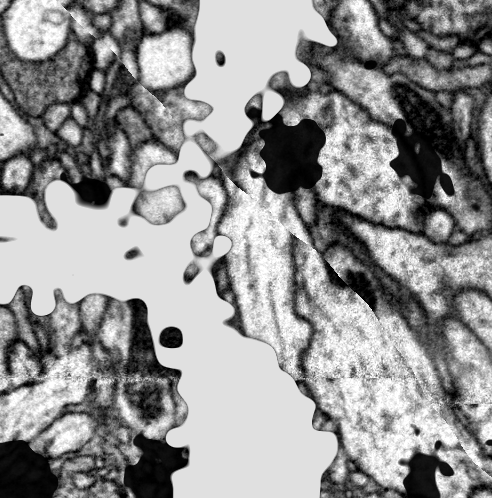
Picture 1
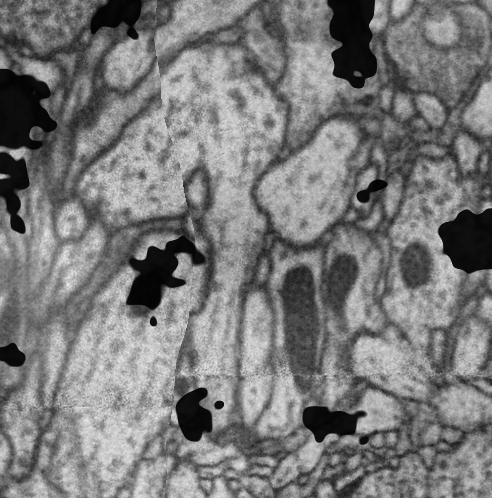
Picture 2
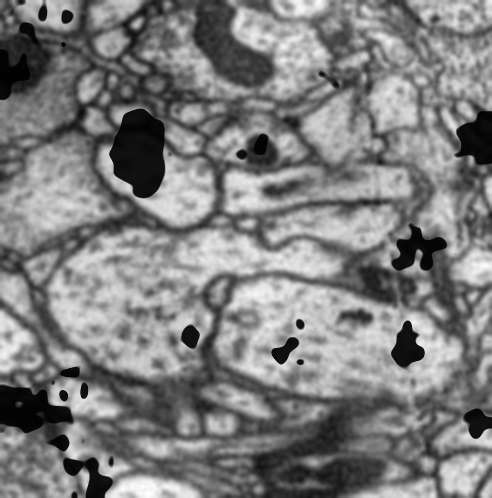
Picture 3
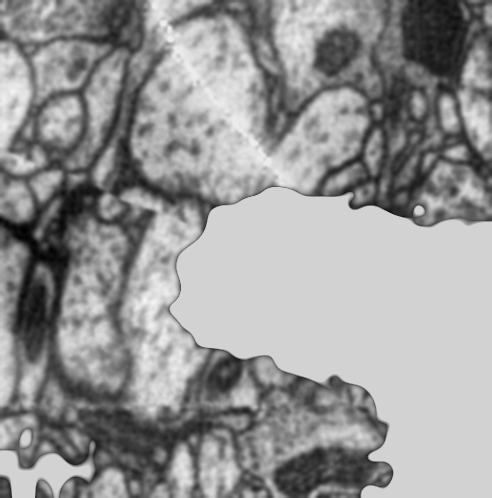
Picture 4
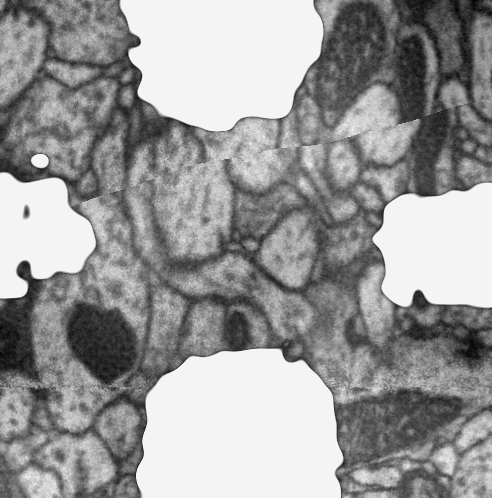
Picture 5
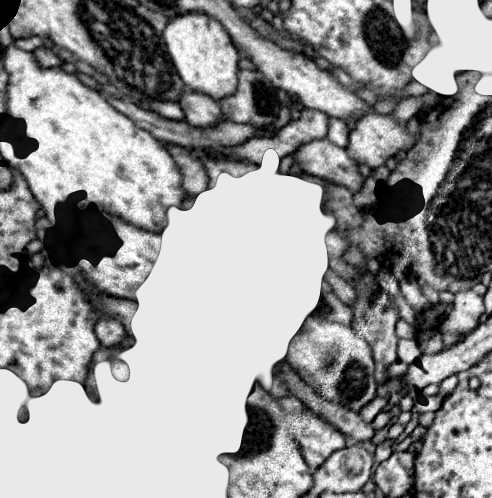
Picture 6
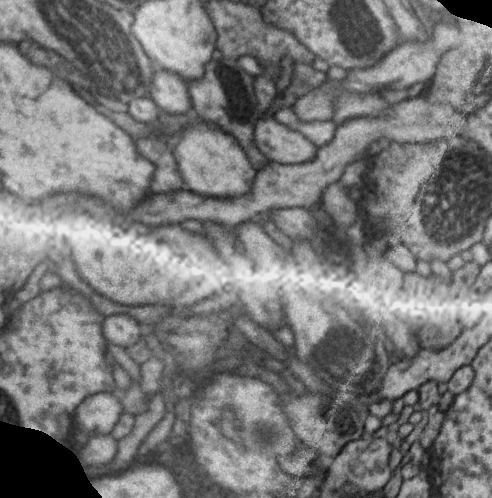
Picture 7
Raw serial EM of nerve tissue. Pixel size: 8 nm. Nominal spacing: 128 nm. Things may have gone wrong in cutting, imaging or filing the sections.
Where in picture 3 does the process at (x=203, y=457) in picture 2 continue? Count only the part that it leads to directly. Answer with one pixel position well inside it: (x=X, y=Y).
(x=442, y=218)

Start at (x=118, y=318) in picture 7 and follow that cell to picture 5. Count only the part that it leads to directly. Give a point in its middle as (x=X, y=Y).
(x=87, y=185)

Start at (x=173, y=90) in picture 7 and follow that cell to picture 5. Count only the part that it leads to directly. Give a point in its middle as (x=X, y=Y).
(x=344, y=162)

